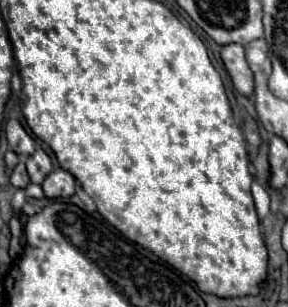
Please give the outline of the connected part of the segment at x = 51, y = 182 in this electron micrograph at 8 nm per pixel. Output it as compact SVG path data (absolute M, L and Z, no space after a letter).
M57 167L45 177L41 187L47 197L71 197L75 193L75 177L69 171Z

